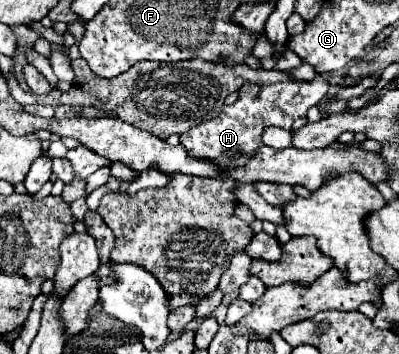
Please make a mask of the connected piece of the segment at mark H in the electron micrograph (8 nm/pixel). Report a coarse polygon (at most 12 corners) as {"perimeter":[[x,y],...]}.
{"perimeter":[[329,82],[243,84],[219,116],[181,134],[217,170],[241,168],[269,126],[291,130]]}

